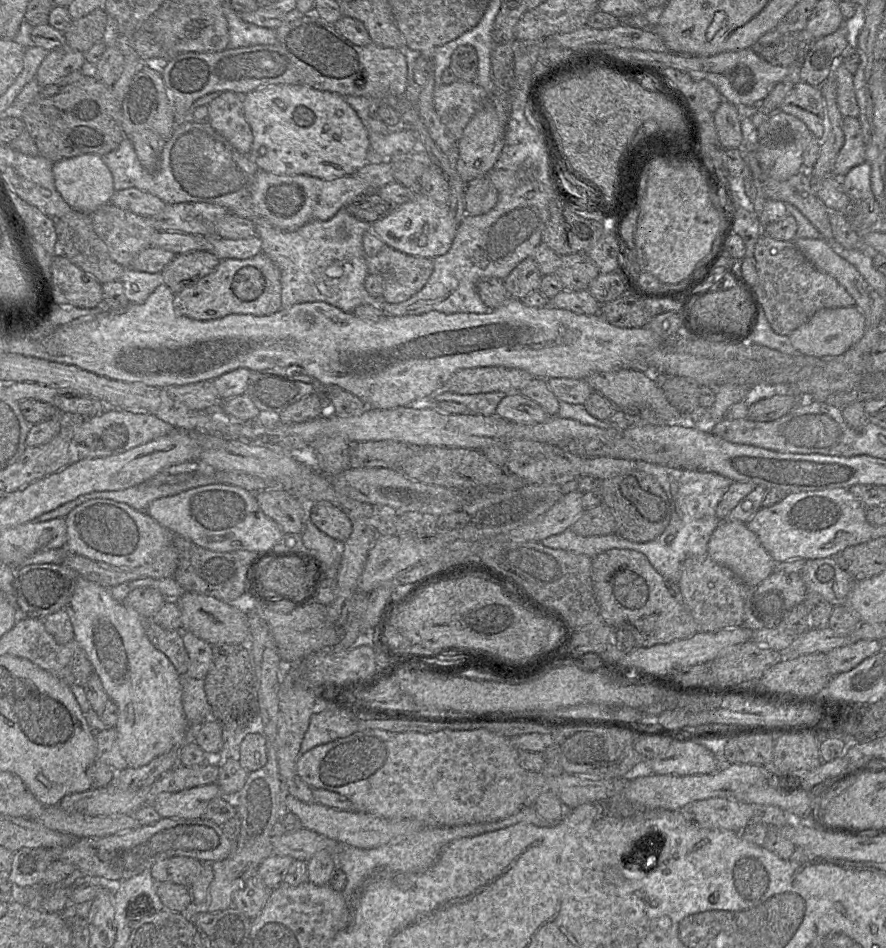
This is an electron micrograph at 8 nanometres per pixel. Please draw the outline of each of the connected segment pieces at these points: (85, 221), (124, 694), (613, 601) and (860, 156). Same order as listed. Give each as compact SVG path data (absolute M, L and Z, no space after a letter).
M71 210L66 215L55 220L57 241L55 255L65 256L87 274L104 284L119 281L126 268L117 264L110 256L106 244L98 237L93 228L91 214Z
M79 576L73 594L64 607L73 626L74 639L79 643L101 680L104 691L118 707L115 725L121 755L129 768L138 768L154 758L182 746L189 723L182 705L180 675L168 657L157 650L147 637L145 619L135 610L115 600L108 588Z
M611 549L591 559L591 579L602 621L629 630L637 647L667 644L699 632L677 582L662 576L645 555L635 550Z
M844 117L842 130L844 142L833 165L833 175L841 178L851 168L865 161L865 144L857 117Z

